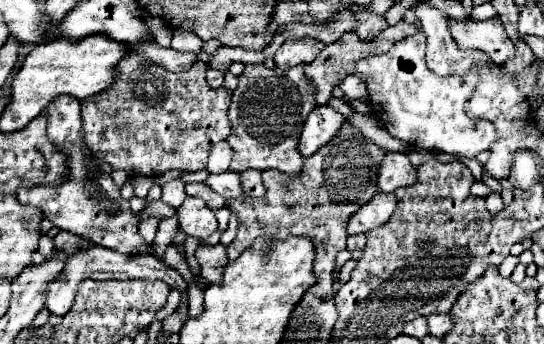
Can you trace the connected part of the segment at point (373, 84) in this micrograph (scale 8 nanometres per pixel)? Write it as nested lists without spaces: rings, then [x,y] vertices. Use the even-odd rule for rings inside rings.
[[[414,33],[402,41],[398,41],[388,53],[384,55],[372,55],[368,59],[362,59],[358,63],[356,75],[366,81],[368,95],[370,95],[370,107],[372,111],[380,111],[380,119],[388,133],[416,149],[438,149],[444,153],[452,153],[458,157],[476,157],[480,151],[486,151],[494,139],[496,131],[490,121],[476,121],[470,119],[464,111],[470,95],[476,89],[478,83],[478,69],[472,67],[464,75],[452,75],[452,77],[436,77],[428,67],[424,59],[426,51],[426,35],[424,33]]]

